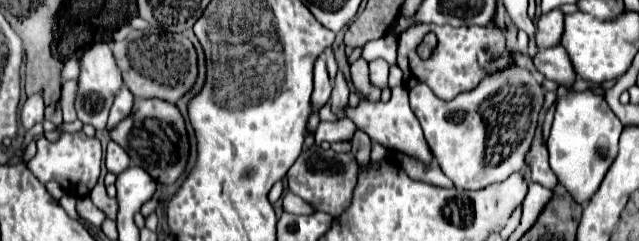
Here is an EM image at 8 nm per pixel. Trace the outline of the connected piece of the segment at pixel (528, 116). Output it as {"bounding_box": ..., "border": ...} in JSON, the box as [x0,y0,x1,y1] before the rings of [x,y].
{"bounding_box":[410,62,544,190],"border":[[[512,62],[504,70],[488,74],[476,90],[464,92],[452,102],[436,98],[428,86],[418,84],[410,90],[410,106],[440,170],[456,188],[480,190],[524,168],[534,126],[538,128],[538,116],[544,108],[544,90],[540,94],[540,80],[532,70]]]}

